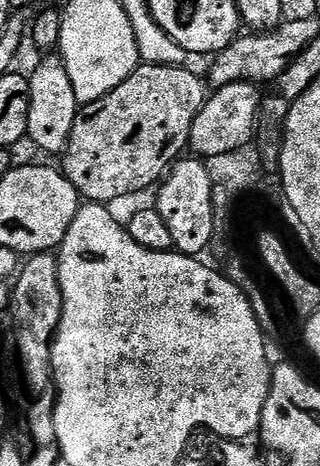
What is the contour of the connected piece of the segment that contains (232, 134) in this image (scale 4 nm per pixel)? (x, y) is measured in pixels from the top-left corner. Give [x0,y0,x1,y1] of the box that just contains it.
[188,83,261,161]

